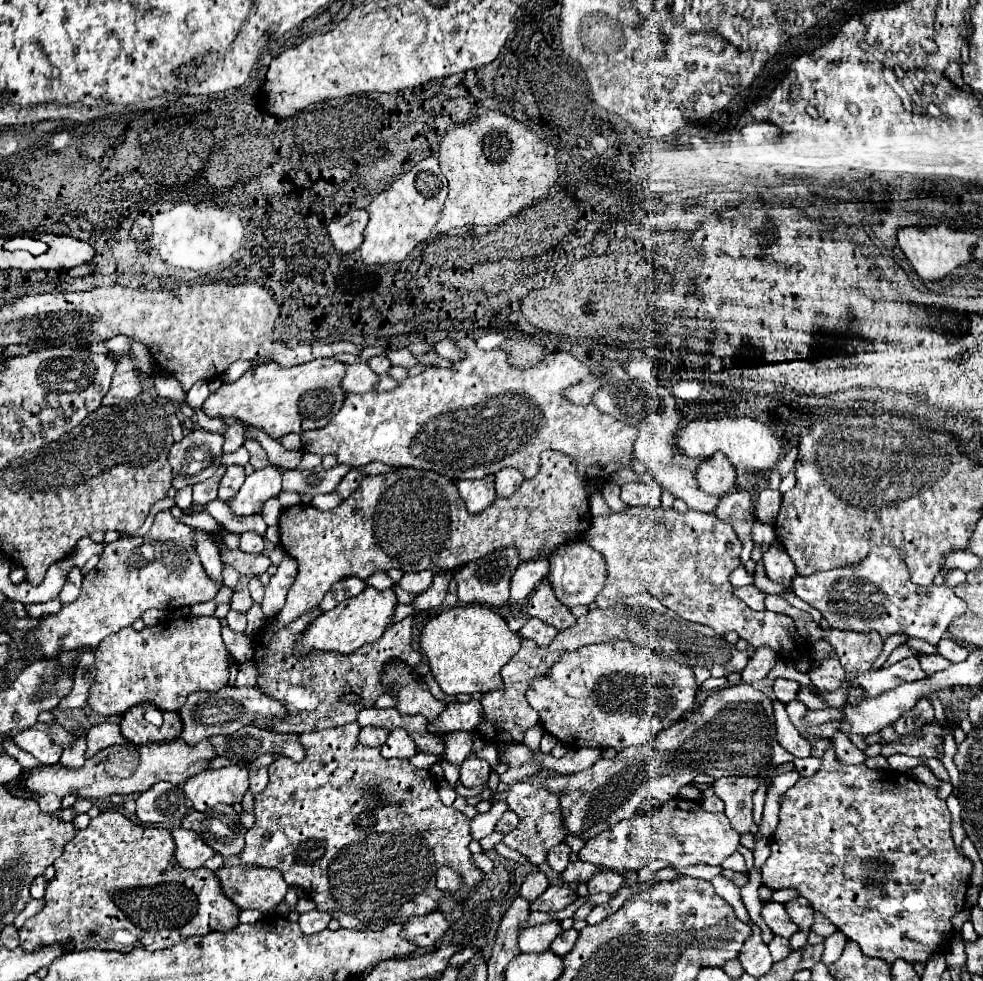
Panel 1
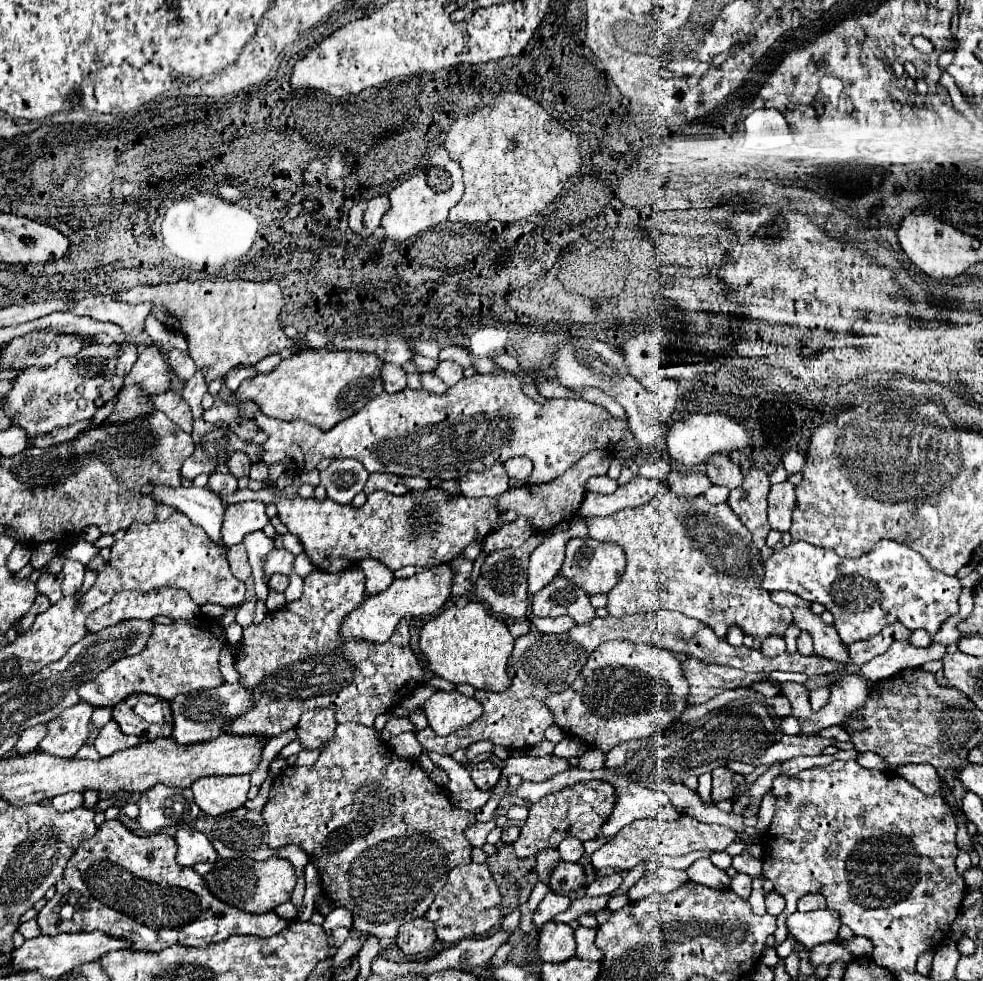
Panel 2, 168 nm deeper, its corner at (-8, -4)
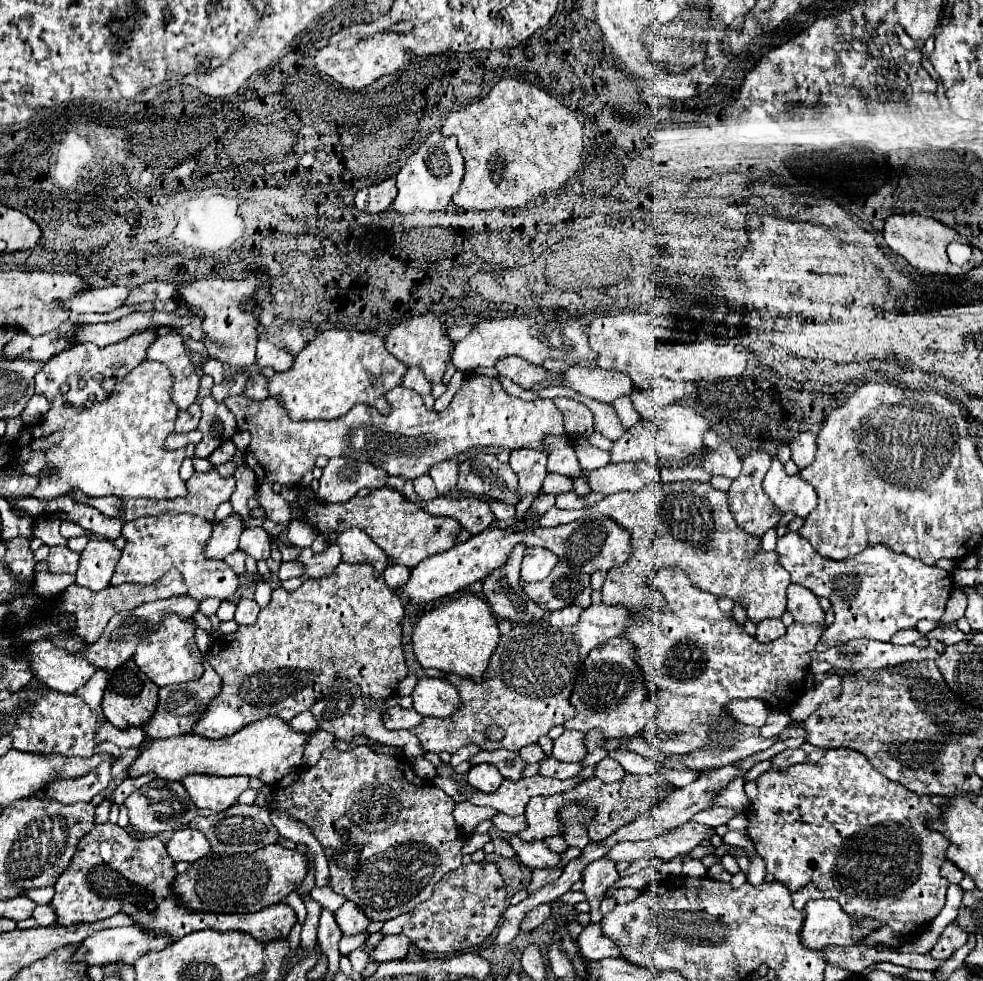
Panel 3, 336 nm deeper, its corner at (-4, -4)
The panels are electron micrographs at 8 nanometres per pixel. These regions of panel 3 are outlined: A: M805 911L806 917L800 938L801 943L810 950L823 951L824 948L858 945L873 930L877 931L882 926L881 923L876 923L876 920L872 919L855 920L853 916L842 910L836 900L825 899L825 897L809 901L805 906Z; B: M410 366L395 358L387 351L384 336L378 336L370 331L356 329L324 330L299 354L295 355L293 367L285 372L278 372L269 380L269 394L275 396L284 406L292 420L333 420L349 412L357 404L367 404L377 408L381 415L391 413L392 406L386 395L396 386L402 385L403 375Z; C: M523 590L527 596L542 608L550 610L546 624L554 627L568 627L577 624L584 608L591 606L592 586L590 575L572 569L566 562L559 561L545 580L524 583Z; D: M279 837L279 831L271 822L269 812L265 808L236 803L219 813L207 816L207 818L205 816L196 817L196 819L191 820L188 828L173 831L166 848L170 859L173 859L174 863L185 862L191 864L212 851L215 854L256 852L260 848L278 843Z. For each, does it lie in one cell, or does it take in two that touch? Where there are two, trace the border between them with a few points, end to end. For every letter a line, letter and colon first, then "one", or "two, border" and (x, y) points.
A: one
B: one
C: two, border (583, 609), (577, 603), (573, 603), (550, 612)
D: two, border (189, 827), (198, 829), (206, 837), (212, 850)

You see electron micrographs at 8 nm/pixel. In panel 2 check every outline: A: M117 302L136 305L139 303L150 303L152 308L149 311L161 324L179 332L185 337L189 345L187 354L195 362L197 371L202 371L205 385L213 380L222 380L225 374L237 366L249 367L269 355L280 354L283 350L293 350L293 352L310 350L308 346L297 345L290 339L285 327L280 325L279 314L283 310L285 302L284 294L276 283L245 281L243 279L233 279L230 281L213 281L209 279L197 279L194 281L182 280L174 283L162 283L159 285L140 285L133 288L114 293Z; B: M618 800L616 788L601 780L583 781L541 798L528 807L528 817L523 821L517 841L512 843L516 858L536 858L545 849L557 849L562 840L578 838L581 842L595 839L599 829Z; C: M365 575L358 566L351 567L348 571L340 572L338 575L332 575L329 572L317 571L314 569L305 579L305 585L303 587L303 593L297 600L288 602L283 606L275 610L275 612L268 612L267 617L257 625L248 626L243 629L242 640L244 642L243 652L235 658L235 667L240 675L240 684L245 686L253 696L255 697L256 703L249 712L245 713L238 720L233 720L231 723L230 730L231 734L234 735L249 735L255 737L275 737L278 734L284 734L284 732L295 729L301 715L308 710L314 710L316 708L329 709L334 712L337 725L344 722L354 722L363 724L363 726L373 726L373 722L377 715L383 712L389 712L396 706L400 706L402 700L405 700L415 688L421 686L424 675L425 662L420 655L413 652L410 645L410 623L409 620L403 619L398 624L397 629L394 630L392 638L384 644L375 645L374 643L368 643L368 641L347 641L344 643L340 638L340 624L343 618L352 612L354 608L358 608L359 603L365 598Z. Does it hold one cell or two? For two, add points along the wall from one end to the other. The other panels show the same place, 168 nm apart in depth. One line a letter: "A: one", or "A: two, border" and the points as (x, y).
A: one
B: one
C: one

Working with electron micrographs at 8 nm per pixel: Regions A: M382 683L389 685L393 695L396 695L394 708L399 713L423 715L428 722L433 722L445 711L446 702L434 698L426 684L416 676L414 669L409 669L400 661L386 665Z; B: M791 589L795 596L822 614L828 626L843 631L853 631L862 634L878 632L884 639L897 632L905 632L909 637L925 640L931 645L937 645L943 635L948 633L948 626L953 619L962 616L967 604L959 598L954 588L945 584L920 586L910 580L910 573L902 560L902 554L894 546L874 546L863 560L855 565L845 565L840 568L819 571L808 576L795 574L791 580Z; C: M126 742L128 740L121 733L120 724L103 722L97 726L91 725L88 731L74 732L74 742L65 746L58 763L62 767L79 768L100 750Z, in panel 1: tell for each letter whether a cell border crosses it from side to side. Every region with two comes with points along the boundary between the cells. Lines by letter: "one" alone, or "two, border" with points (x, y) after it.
A: one
B: one
C: two, border (86, 731), (86, 745), (85, 759)

